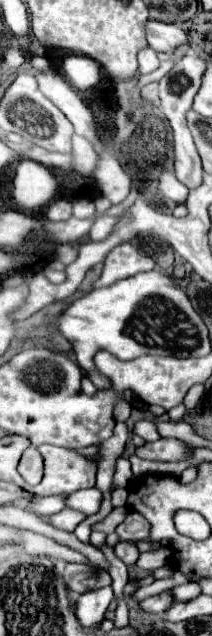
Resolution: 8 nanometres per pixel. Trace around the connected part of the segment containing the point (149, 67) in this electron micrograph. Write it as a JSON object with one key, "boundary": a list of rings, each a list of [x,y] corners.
{"boundary":[[[145,48],[141,54],[139,54],[139,74],[149,74],[153,70],[159,68],[159,58],[155,54],[153,48]]]}

